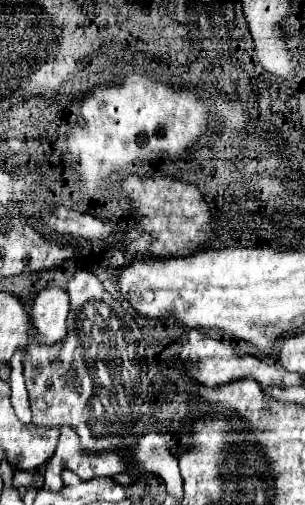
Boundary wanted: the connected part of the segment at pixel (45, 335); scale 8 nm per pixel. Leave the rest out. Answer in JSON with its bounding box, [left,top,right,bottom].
[32,288,70,344]

